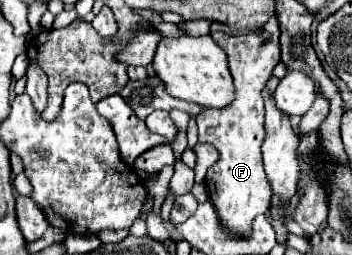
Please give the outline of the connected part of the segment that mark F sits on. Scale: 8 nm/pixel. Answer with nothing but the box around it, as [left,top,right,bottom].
[196,18,280,236]

